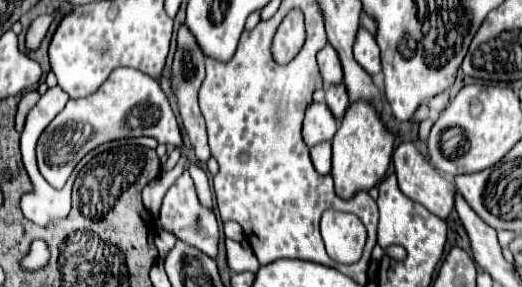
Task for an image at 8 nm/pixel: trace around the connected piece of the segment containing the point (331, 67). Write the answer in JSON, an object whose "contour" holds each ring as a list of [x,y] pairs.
{"contour":[[[326,45],[320,53],[318,53],[318,65],[320,65],[320,73],[326,85],[332,83],[340,83],[342,81],[342,67],[340,67],[340,59],[336,55],[336,49],[332,45]]]}

